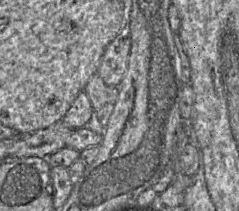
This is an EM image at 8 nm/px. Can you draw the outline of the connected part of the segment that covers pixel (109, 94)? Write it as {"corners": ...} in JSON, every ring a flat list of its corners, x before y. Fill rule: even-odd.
{"corners":[[95,73,86,84,84,91,89,97,100,124,105,128,118,98,118,87,105,84]]}

